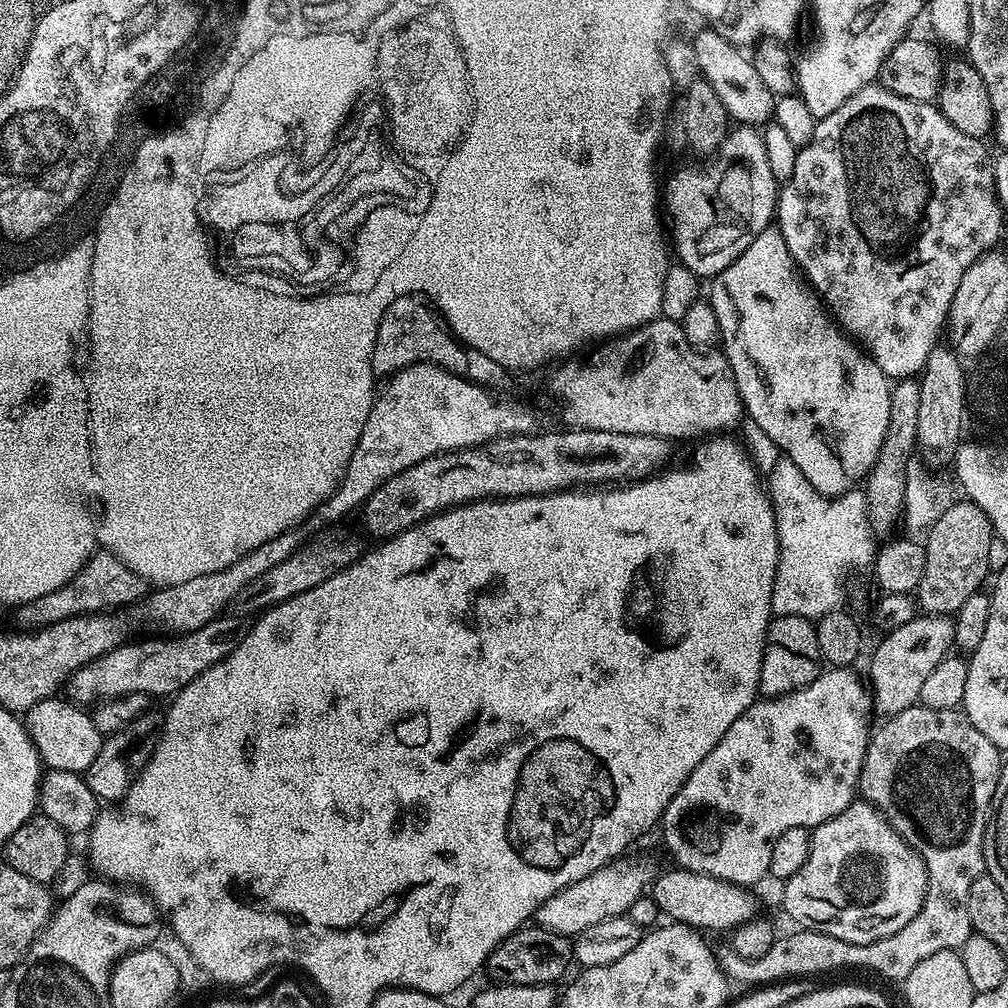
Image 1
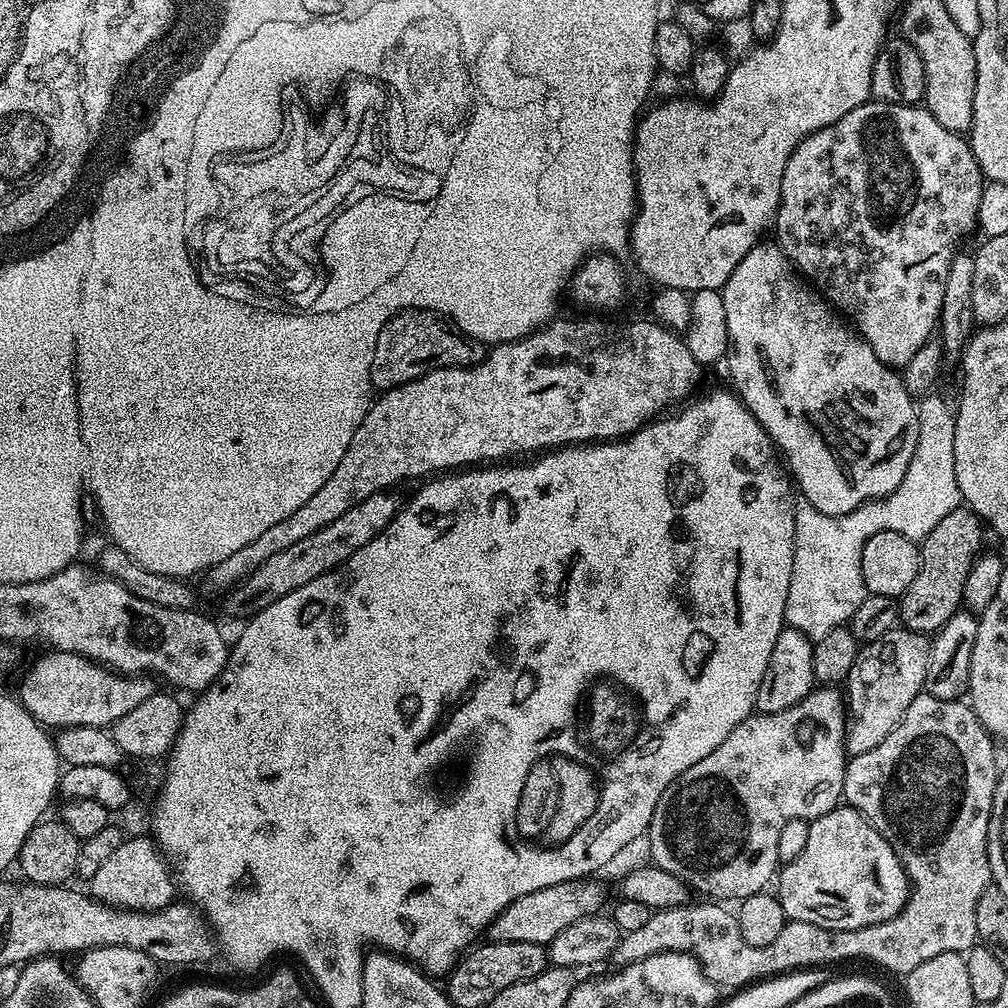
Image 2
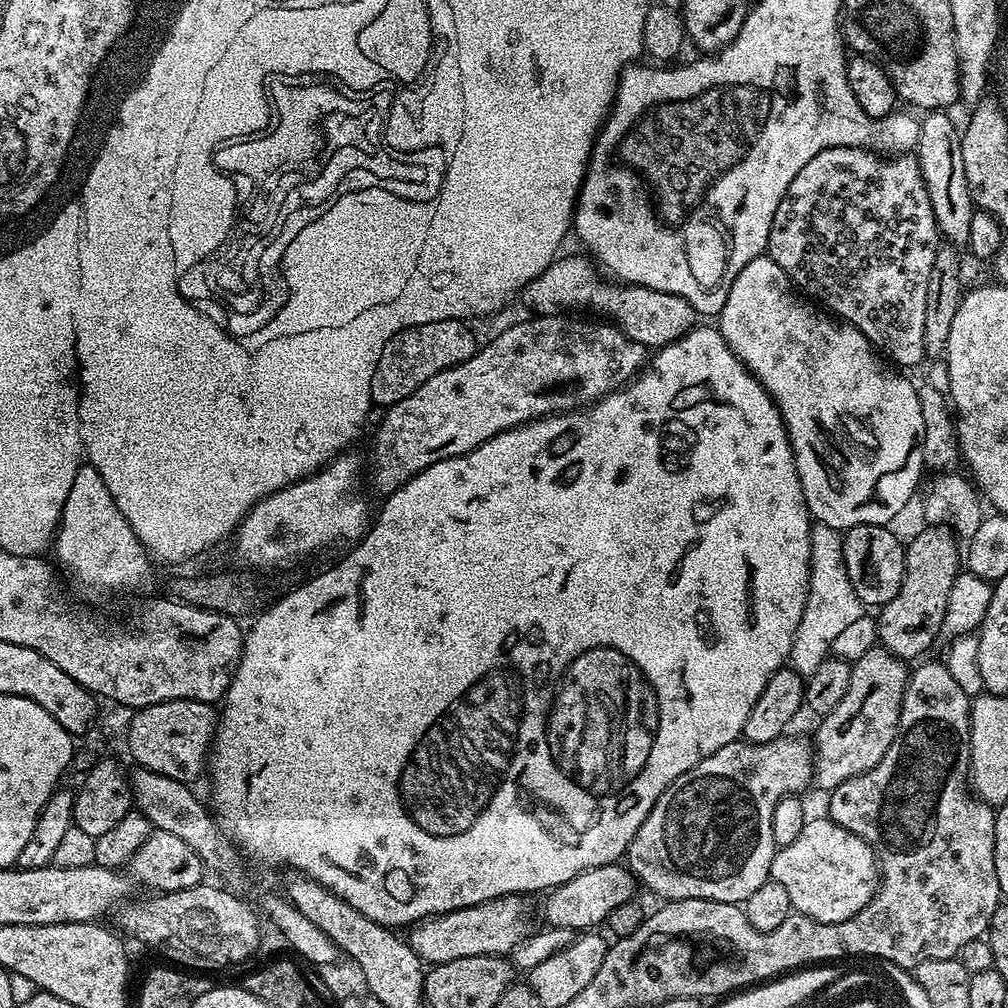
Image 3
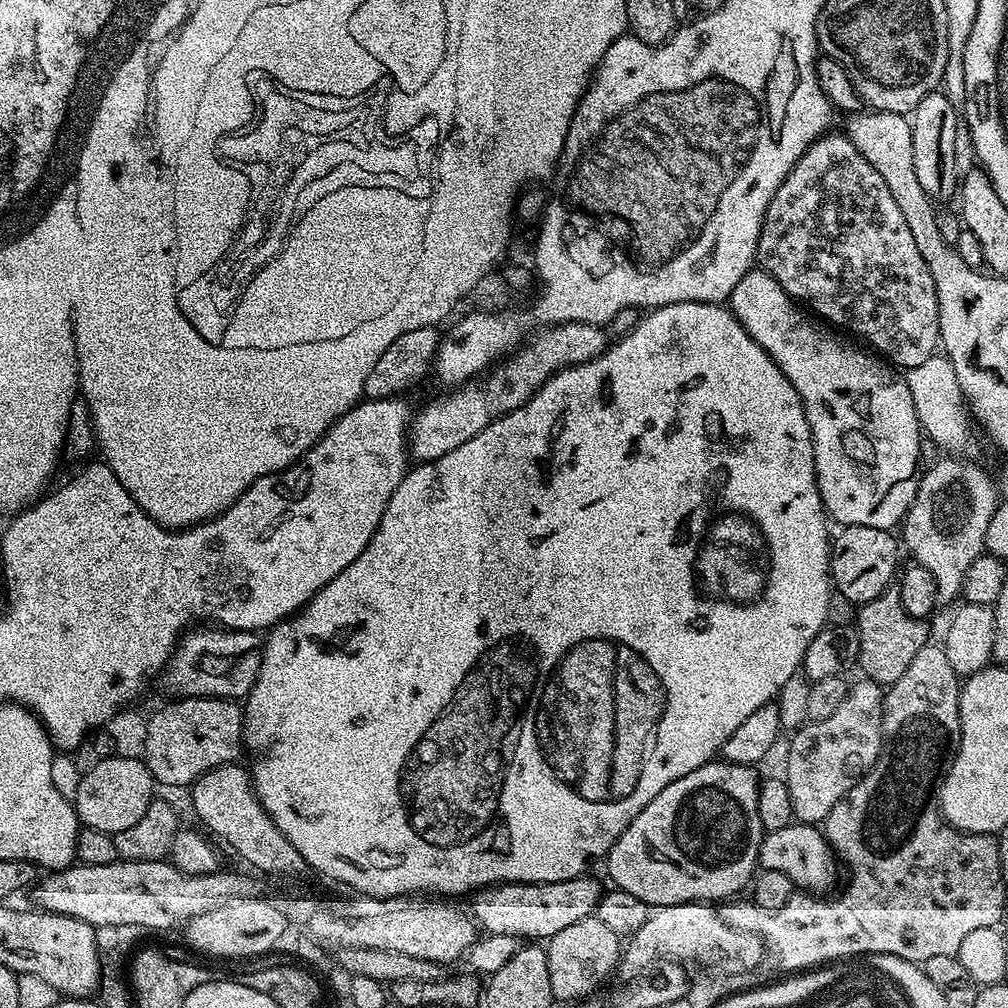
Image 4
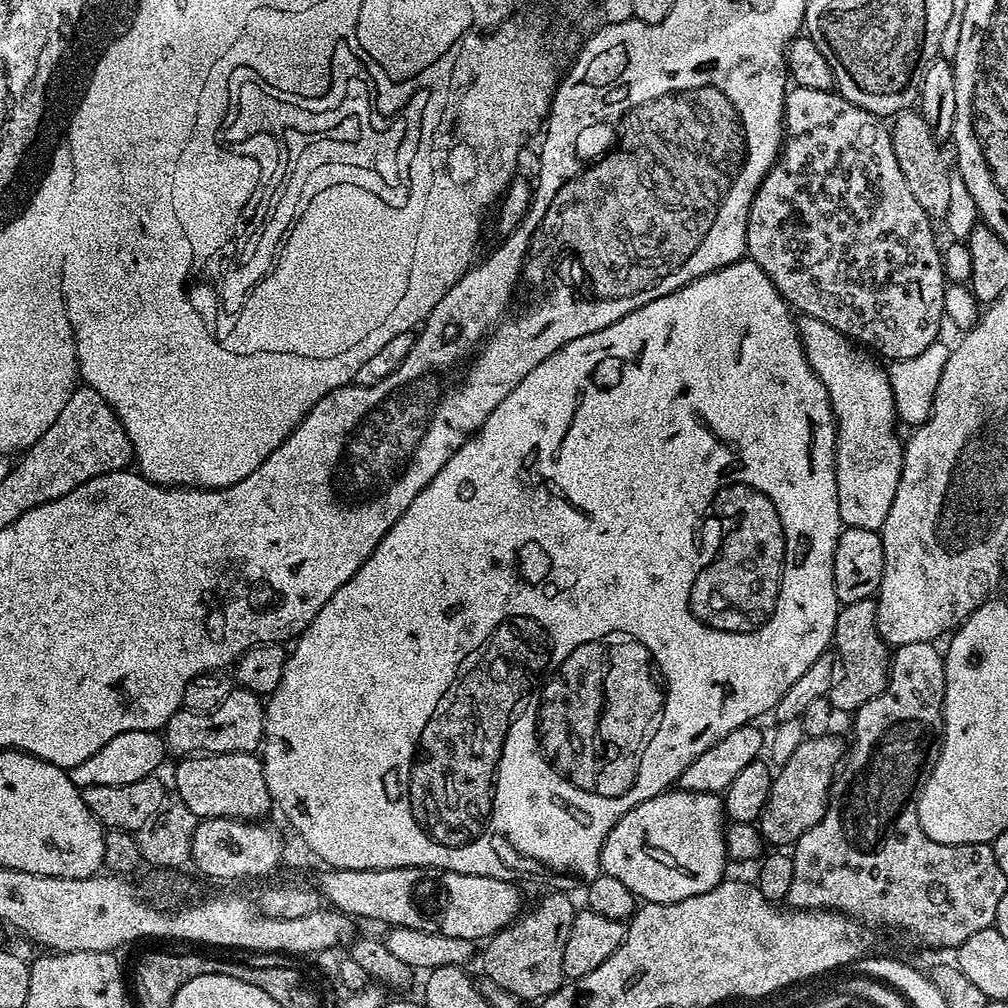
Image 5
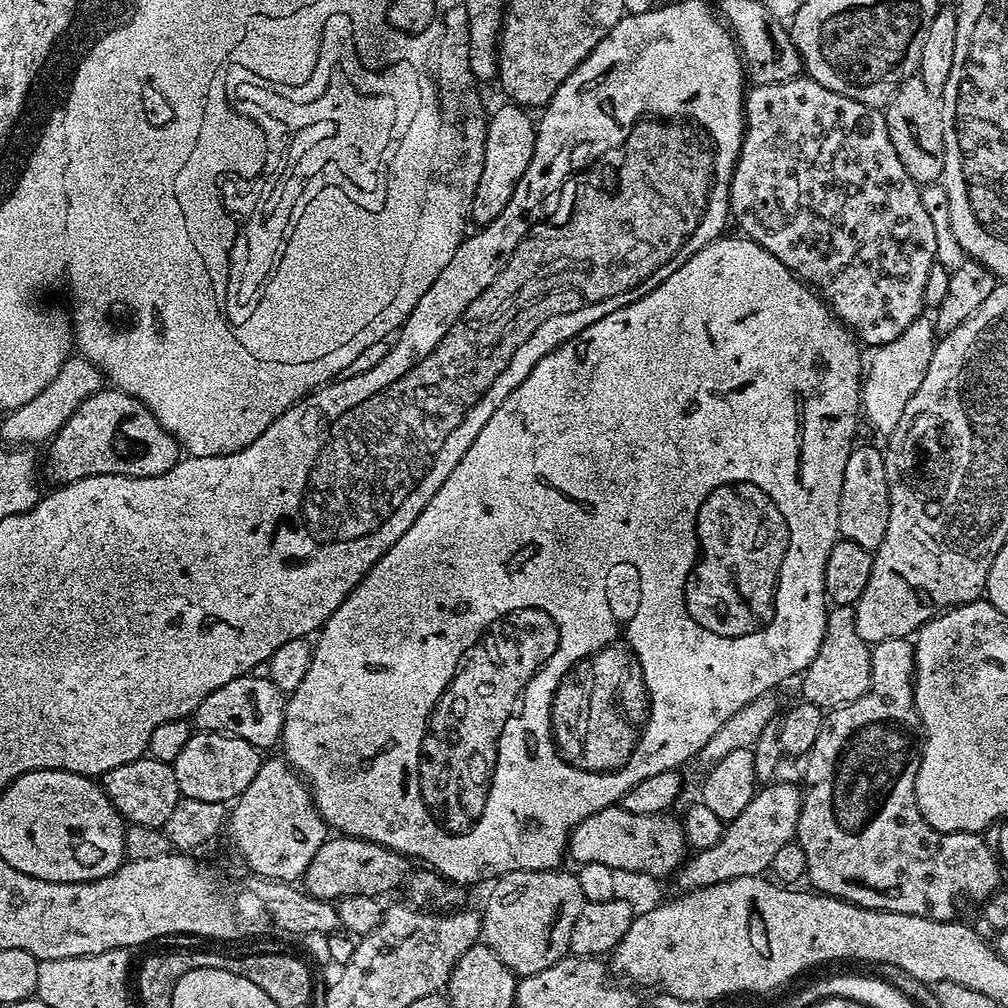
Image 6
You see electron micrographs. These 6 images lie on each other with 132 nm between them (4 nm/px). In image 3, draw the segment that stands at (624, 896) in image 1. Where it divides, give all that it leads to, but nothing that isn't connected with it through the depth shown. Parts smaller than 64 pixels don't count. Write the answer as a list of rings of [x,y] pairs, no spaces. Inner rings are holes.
[[[523,895],[499,896],[482,902],[478,906],[466,906],[462,910],[443,912],[440,916],[430,916],[411,925],[406,939],[411,948],[418,953],[425,965],[431,966],[442,962],[454,962],[454,958],[474,958],[475,956],[507,957],[530,933],[528,927],[528,904]]]

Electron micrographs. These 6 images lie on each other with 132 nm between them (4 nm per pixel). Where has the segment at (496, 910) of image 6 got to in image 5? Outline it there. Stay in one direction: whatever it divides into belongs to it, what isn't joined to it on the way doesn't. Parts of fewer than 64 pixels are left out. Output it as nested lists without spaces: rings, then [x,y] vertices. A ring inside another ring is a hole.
[[[560,892],[542,897],[529,916],[521,915],[516,923],[504,928],[483,945],[483,975],[493,979],[502,990],[509,991],[520,1002],[539,1002],[552,996],[566,983],[562,954],[566,950],[566,938],[570,938],[577,911],[577,905],[572,905],[571,898]]]

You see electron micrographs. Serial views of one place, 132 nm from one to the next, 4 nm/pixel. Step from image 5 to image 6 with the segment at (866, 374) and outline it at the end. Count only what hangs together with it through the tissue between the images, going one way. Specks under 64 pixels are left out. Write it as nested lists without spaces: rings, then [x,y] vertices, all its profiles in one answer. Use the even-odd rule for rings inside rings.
[[[853,447],[846,462],[846,474],[842,478],[838,510],[841,537],[850,542],[858,542],[858,546],[863,548],[875,550],[882,542],[882,538],[886,538],[886,522],[889,518],[890,502],[883,451],[879,447],[877,449]]]

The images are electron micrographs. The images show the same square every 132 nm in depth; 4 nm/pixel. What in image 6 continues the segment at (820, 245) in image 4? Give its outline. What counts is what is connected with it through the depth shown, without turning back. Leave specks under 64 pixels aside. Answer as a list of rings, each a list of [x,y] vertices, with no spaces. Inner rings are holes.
[[[807,78],[749,87],[744,97],[744,141],[730,182],[728,210],[743,235],[770,250],[770,254],[774,254],[782,266],[789,268],[798,279],[819,292],[834,315],[844,321],[865,345],[879,346],[894,342],[894,338],[898,338],[898,334],[902,334],[902,330],[906,330],[906,326],[910,326],[910,322],[914,322],[925,311],[926,278],[930,275],[930,266],[936,263],[934,222],[930,222],[930,214],[926,214],[921,189],[910,178],[910,174],[906,174],[906,166],[902,166],[902,158],[898,158],[898,150],[894,150],[894,142],[890,142],[881,109],[842,94],[834,94],[834,90],[826,90],[826,86],[818,86],[818,82]]]

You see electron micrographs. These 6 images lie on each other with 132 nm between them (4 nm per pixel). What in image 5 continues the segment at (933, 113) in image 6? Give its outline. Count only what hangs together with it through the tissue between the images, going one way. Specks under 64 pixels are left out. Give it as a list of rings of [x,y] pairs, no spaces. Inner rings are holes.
[[[905,110],[896,113],[891,121],[890,135],[894,158],[898,158],[898,170],[902,170],[902,178],[906,178],[910,194],[914,194],[914,202],[918,202],[918,206],[922,206],[922,210],[926,210],[933,221],[943,221],[946,209],[950,206],[950,178],[953,173],[944,165],[944,156],[940,153],[941,145],[934,129],[922,119],[919,111]]]

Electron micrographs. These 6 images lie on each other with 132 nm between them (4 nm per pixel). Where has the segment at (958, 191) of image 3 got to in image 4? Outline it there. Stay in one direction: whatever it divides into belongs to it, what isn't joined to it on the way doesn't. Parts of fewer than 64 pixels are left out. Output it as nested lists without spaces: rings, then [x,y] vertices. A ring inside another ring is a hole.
[[[937,90],[926,94],[922,102],[910,113],[912,141],[914,142],[914,174],[918,174],[918,186],[926,190],[926,194],[934,202],[948,200],[957,195],[961,177],[958,166],[954,164],[954,134],[958,127],[958,109]]]

